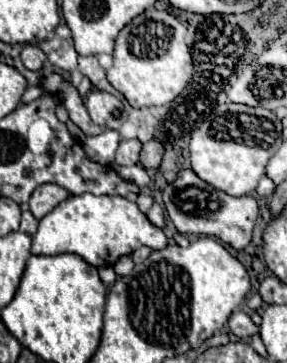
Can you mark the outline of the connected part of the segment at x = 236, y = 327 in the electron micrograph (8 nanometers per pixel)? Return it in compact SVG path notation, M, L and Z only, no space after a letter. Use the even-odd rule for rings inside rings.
M235 311L235 313L231 313L231 317L229 317L229 329L231 329L231 333L235 333L239 339L249 339L253 333L257 333L259 331L259 327L251 321L251 317L247 315L247 313L243 313L243 311Z

